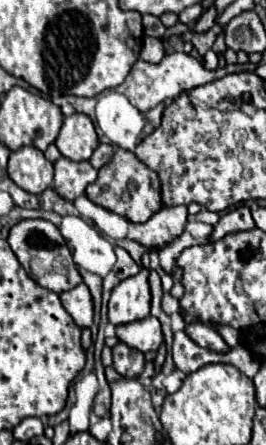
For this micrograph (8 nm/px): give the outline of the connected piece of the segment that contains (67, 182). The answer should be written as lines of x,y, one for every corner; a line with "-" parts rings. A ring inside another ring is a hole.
58,158
54,164
54,190
74,202
76,198
84,196
88,184
96,180
98,172
90,166
90,162
72,162
68,158

